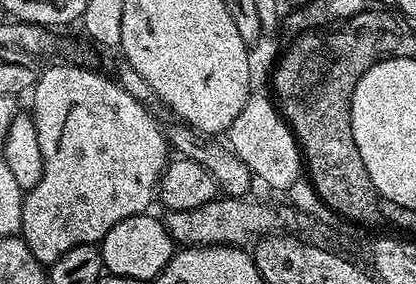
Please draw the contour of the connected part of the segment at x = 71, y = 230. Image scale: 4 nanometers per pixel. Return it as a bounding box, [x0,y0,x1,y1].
[20,64,168,266]

